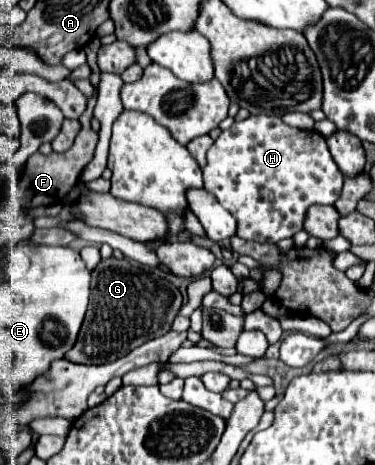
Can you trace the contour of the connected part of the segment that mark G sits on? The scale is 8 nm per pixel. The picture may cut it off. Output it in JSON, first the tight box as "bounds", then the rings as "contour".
{"bounds":[67,256,181,364],"contour":[[[111,256],[107,260],[101,260],[91,272],[89,308],[87,308],[79,338],[77,338],[75,346],[67,352],[67,360],[77,362],[77,364],[105,364],[105,362],[119,360],[121,356],[135,350],[139,344],[167,334],[173,324],[173,318],[179,314],[179,310],[181,310],[181,292],[169,280],[141,270],[137,264],[133,264],[127,258],[117,260]]]}

